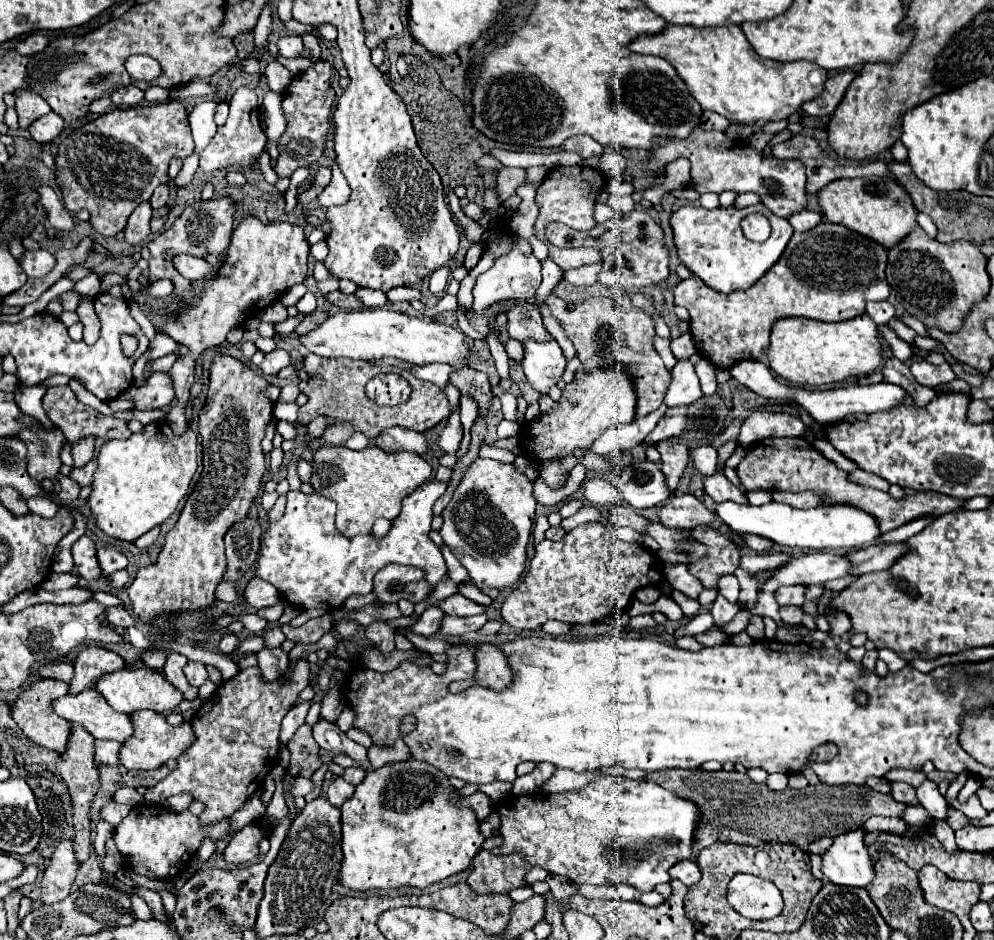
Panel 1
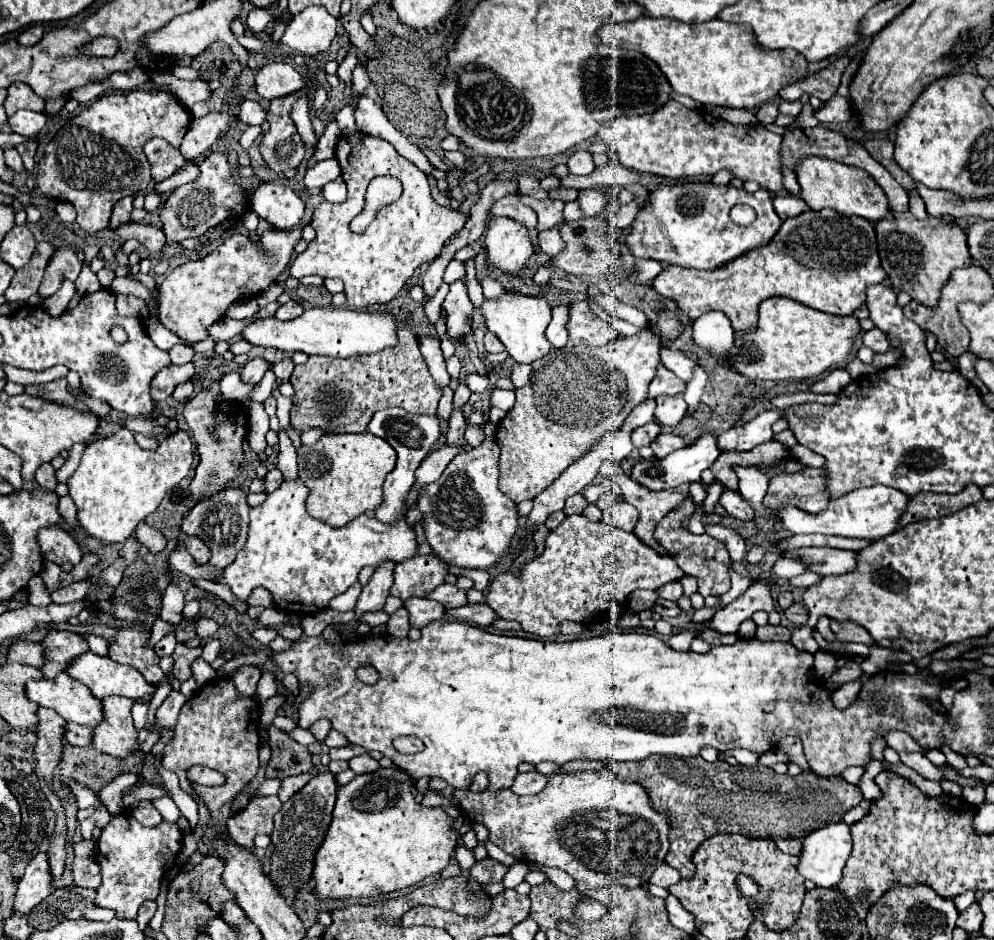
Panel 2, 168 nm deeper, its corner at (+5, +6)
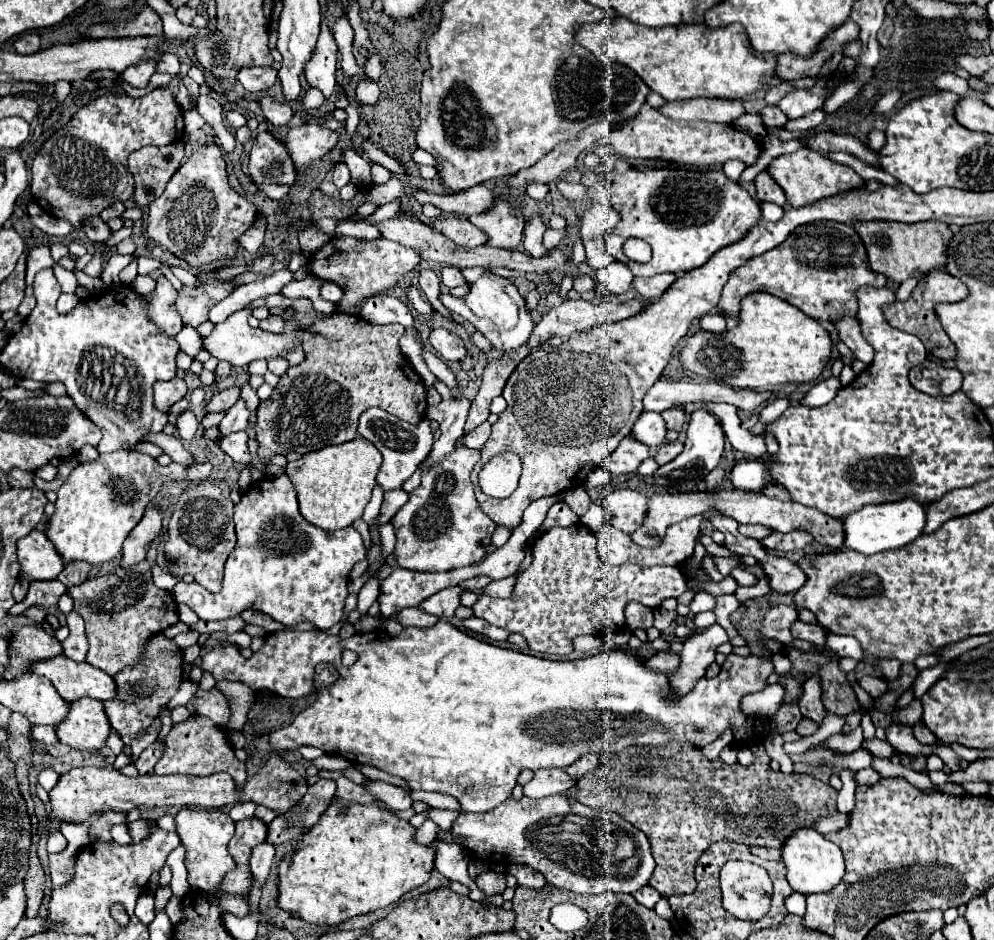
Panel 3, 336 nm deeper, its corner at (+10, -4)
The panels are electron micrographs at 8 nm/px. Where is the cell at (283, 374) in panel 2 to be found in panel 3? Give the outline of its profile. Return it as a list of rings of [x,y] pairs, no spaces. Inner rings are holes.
[[[272,358],[272,360],[268,362],[268,370],[270,370],[272,374],[276,374],[278,378],[284,376],[284,374],[288,372],[288,368],[290,368],[290,364],[288,364],[284,358]]]

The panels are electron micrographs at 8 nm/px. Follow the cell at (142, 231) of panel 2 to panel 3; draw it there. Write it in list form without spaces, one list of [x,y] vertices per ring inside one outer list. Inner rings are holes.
[[[96,218],[96,220],[88,220],[88,224],[84,224],[84,234],[92,240],[92,242],[100,242],[100,244],[106,244],[110,240],[110,236],[114,234],[110,230],[110,226],[102,220],[102,218]]]

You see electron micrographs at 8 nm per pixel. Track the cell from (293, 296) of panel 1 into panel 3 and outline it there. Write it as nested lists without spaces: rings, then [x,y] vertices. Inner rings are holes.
[[[244,308],[240,312],[234,312],[232,316],[228,316],[224,322],[220,322],[214,332],[204,338],[204,348],[218,360],[226,360],[232,366],[248,366],[252,360],[270,360],[270,358],[278,358],[278,356],[286,356],[288,352],[292,352],[296,346],[302,346],[306,338],[312,338],[314,334],[308,328],[298,328],[294,332],[286,332],[286,334],[274,334],[274,332],[264,332],[260,328],[250,328],[248,326],[248,318],[252,316],[250,308]]]

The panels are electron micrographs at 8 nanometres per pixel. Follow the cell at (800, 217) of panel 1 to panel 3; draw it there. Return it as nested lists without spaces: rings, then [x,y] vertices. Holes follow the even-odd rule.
[[[762,202],[760,208],[762,208],[762,218],[768,220],[768,222],[778,222],[786,214],[786,208],[776,206],[772,202]]]

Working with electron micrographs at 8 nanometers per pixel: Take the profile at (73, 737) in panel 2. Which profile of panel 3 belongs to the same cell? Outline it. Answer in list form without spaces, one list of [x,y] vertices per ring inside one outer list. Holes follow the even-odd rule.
[[[34,726],[32,728],[32,738],[44,744],[58,744],[58,736],[56,736],[56,728],[54,726]]]

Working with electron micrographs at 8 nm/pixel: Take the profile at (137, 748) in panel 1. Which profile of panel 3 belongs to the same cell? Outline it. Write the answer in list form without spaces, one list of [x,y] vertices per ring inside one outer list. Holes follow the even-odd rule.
[[[74,700],[64,724],[56,726],[60,742],[76,750],[98,752],[104,748],[112,726],[98,700]]]

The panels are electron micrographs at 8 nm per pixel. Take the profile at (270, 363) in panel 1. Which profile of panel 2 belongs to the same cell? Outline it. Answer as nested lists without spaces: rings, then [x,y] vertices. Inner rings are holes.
[[[263,358],[249,360],[249,362],[241,368],[241,380],[243,380],[245,384],[257,384],[267,370],[269,370],[269,364],[267,364]]]

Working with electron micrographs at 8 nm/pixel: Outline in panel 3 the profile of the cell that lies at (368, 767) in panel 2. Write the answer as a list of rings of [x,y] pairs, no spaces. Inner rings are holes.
[[[364,780],[362,784],[370,794],[374,794],[378,800],[386,802],[390,808],[394,810],[408,810],[412,806],[412,800],[408,796],[408,792],[404,788],[398,788],[398,786],[392,786],[388,782],[382,782],[382,780]]]

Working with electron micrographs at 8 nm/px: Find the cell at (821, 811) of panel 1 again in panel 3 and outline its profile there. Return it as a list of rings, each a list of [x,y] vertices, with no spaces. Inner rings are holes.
[[[764,744],[754,746],[756,760],[752,766],[744,768],[740,764],[724,764],[720,760],[708,762],[700,748],[650,748],[640,752],[638,756],[624,752],[620,756],[600,756],[600,766],[580,778],[578,800],[592,808],[608,808],[608,812],[620,814],[624,820],[632,822],[636,828],[644,830],[656,860],[656,870],[652,874],[650,884],[664,896],[672,894],[690,894],[696,890],[694,866],[700,854],[718,840],[732,840],[746,846],[764,846],[764,848],[782,848],[784,842],[798,828],[812,828],[814,822],[822,816],[836,814],[836,798],[838,792],[808,774],[782,774],[772,772],[768,766],[768,754]],[[630,770],[642,770],[636,776],[628,776]],[[612,782],[612,788],[610,788]]]

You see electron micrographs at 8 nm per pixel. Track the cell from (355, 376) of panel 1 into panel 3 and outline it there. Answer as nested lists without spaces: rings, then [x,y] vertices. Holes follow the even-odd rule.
[[[332,314],[328,318],[314,322],[310,330],[316,336],[308,340],[308,344],[304,344],[306,360],[298,366],[292,366],[280,378],[280,384],[276,386],[272,398],[266,404],[262,402],[258,408],[256,430],[260,442],[258,458],[264,464],[262,472],[266,472],[268,456],[272,454],[282,454],[282,456],[286,456],[288,452],[308,454],[330,444],[342,444],[354,440],[358,418],[370,406],[378,406],[410,424],[416,424],[426,416],[426,408],[428,408],[426,386],[400,350],[400,336],[404,336],[406,326],[402,324],[376,326],[356,314]]]

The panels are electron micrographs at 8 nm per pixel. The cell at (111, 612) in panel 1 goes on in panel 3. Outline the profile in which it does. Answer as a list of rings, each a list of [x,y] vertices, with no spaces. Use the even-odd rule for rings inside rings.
[[[190,630],[190,632],[182,632],[182,634],[176,634],[172,640],[174,640],[174,644],[178,646],[178,648],[188,648],[188,646],[192,646],[192,644],[196,644],[198,642],[198,638],[200,638],[200,632],[196,632],[196,630]]]

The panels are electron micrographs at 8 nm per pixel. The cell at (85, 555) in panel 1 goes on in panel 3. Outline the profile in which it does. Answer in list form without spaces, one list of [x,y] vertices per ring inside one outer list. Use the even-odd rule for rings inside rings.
[[[40,530],[18,540],[18,560],[22,576],[28,580],[54,580],[64,570],[64,560]]]

